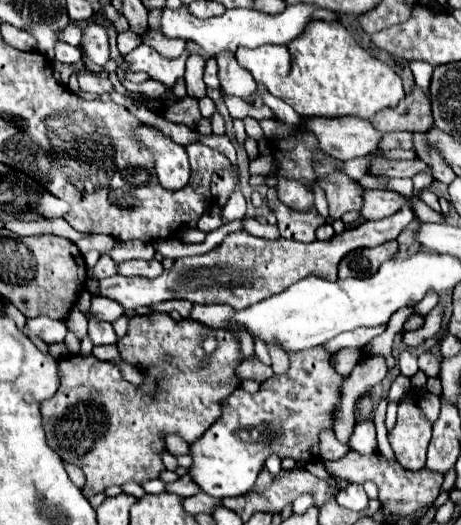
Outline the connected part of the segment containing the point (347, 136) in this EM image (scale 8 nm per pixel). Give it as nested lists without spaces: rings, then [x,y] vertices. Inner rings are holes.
[[[356,116],[302,118],[300,126],[314,130],[318,146],[338,160],[352,160],[372,154],[382,138],[382,134],[374,130],[368,120]]]

